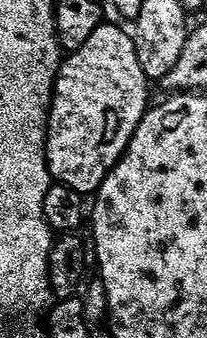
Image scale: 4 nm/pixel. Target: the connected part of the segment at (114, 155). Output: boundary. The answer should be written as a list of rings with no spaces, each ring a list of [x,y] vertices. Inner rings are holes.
[[[102,21],[95,33],[91,33],[91,37],[79,45],[79,49],[68,52],[62,58],[61,66],[57,68],[53,99],[49,103],[49,123],[45,127],[45,163],[50,176],[82,197],[88,196],[88,191],[89,194],[96,192],[125,152],[133,130],[150,106],[149,86],[150,80],[146,78],[135,55],[132,34],[109,21]]]

